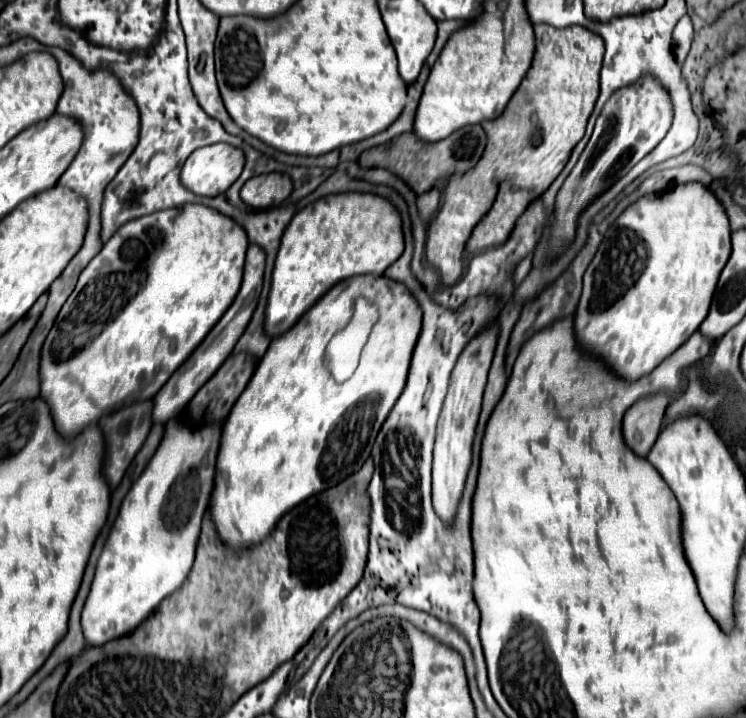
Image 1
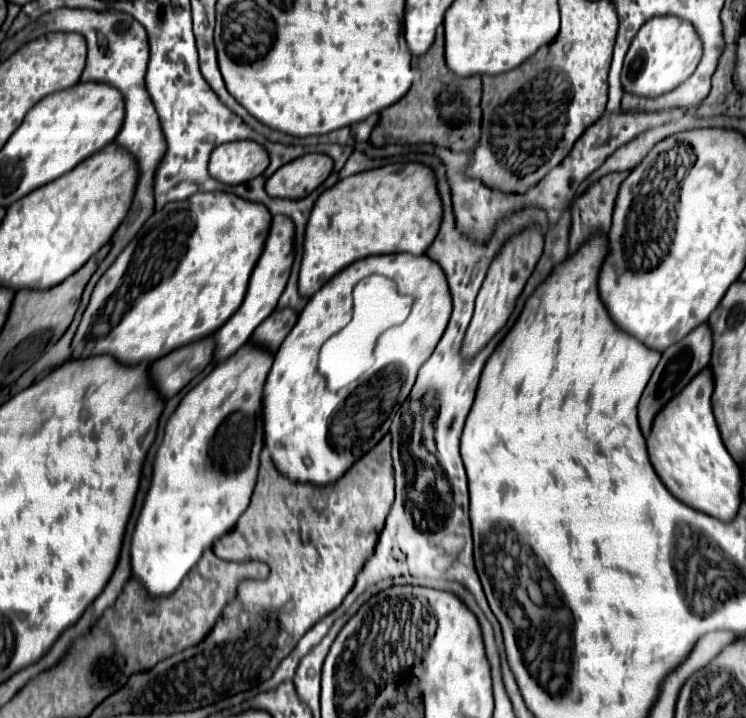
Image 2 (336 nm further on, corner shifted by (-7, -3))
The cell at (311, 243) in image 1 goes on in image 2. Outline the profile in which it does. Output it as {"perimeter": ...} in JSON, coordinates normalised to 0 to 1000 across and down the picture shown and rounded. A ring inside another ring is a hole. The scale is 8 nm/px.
{"perimeter":[[[562,227],[519,230],[457,249],[433,266],[414,299],[401,375],[401,411],[414,416],[446,383],[495,355],[567,355],[591,311],[591,280],[580,241]]]}

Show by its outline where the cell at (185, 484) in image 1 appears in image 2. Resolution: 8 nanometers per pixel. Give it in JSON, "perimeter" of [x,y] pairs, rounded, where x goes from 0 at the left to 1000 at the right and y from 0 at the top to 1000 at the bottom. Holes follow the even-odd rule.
{"perimeter":[[[328,478],[320,492],[310,494],[304,506],[294,506],[294,511],[288,511],[264,539],[259,539],[227,581],[218,617],[205,642],[202,678],[176,751],[176,804],[189,812],[200,831],[229,829],[256,790],[269,779],[272,767],[286,762],[296,745],[310,740],[320,717],[331,709],[353,623],[347,539],[353,539],[353,528],[361,514],[363,494],[358,494],[358,489],[336,489],[336,478]]]}

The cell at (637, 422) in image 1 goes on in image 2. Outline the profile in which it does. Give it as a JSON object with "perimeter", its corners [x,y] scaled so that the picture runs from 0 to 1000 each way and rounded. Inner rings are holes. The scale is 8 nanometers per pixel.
{"perimeter":[[[948,450],[942,455],[934,455],[932,461],[926,461],[926,467],[921,467],[921,472],[913,472],[913,478],[899,481],[894,489],[889,489],[889,497],[875,519],[875,525],[870,528],[859,558],[857,558],[857,595],[859,603],[865,609],[870,609],[873,603],[873,592],[875,584],[881,581],[881,575],[937,519],[950,508],[950,497],[953,497],[953,458],[948,455]]]}

